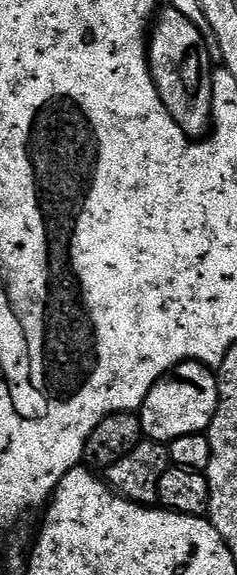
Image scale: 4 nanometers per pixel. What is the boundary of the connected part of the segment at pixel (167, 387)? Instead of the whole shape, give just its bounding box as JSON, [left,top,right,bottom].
[139,361,219,442]

